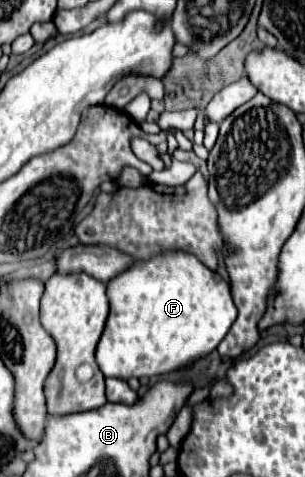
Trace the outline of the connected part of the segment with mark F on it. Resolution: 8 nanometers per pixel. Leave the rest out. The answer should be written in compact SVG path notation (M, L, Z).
M170 252L170 256L156 256L148 262L138 260L134 268L128 268L122 272L122 276L110 280L108 296L110 316L106 322L106 332L98 342L96 354L96 362L106 378L110 376L128 380L184 372L192 368L200 358L216 350L236 320L236 306L232 302L230 284L190 254Z

